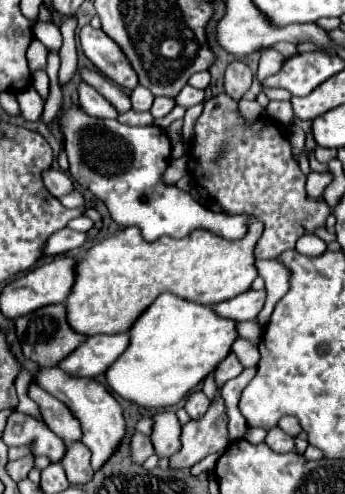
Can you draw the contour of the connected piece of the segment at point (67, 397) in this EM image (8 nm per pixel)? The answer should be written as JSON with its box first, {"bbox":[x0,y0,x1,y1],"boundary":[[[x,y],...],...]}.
{"bbox":[38,366,126,472],"boundary":[[[58,366],[54,368],[42,368],[38,374],[38,384],[50,392],[54,398],[64,402],[72,414],[82,424],[82,442],[92,450],[92,468],[98,472],[116,452],[122,438],[126,436],[126,420],[122,416],[122,406],[116,402],[116,398],[96,380],[84,380],[84,378],[72,378],[64,374]]]}

